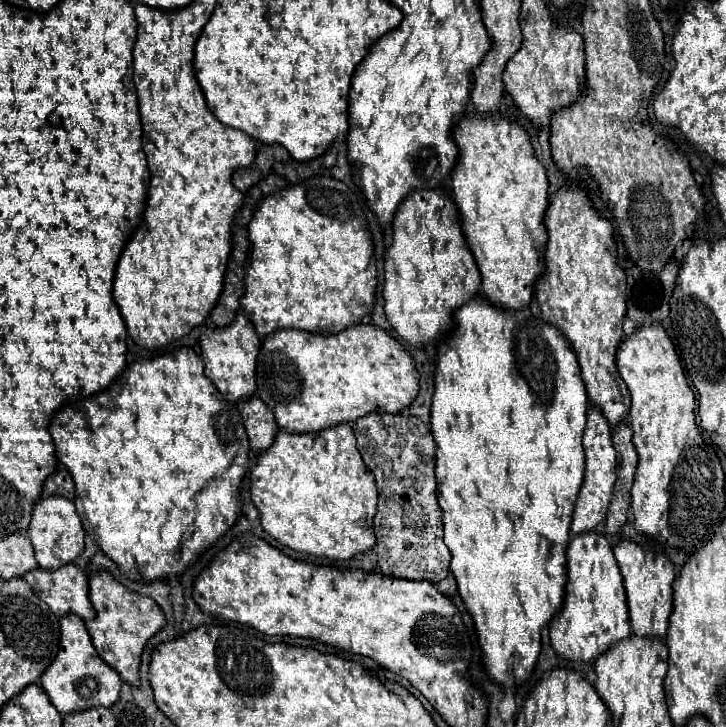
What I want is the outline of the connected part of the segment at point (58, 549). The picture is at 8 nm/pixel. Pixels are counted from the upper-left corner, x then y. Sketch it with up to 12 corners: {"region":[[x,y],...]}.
{"region":[[61,495],[33,507],[27,533],[43,569],[71,563],[85,531]]}

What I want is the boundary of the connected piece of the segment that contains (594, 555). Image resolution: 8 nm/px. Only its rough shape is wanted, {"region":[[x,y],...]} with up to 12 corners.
{"region":[[597,531],[569,543],[555,653],[593,663],[631,635],[623,577]]}

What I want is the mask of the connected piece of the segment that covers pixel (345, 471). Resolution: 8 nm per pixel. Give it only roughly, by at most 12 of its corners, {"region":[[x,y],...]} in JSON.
{"region":[[351,425],[279,429],[249,473],[289,549],[375,545],[375,477]]}

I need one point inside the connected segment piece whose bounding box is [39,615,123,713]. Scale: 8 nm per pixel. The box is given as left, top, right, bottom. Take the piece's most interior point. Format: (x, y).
(78, 678)

